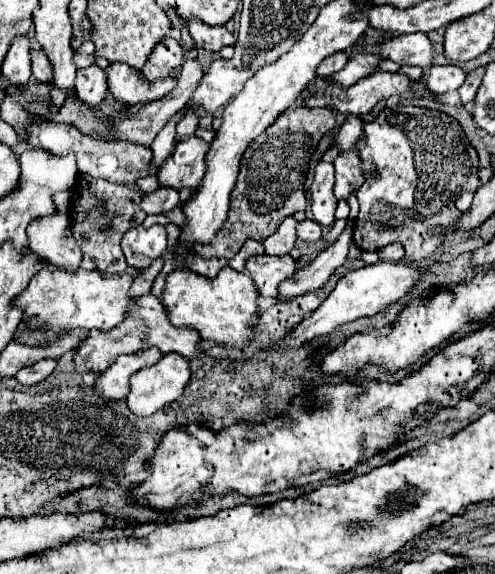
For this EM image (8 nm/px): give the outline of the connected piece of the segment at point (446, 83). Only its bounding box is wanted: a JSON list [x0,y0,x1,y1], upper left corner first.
[423,65,465,95]

